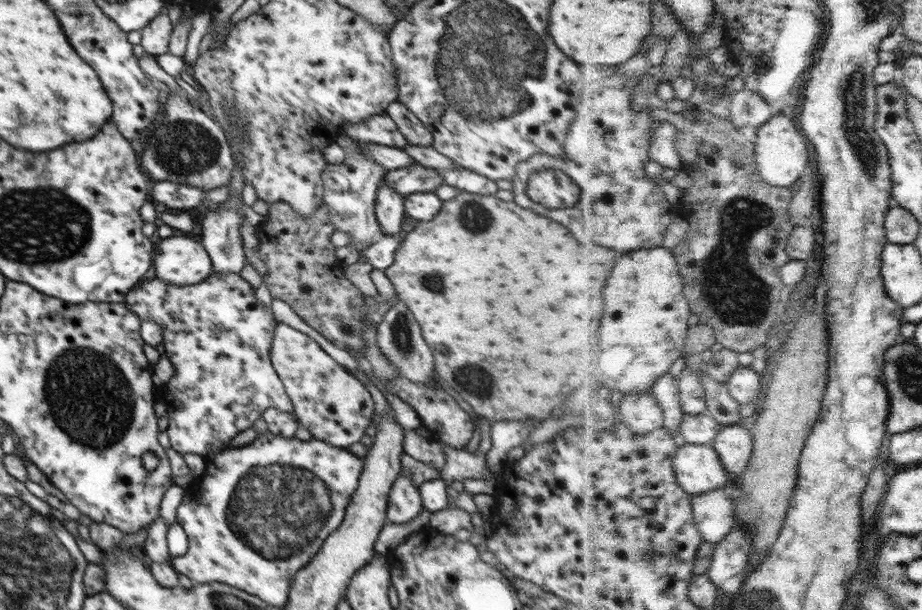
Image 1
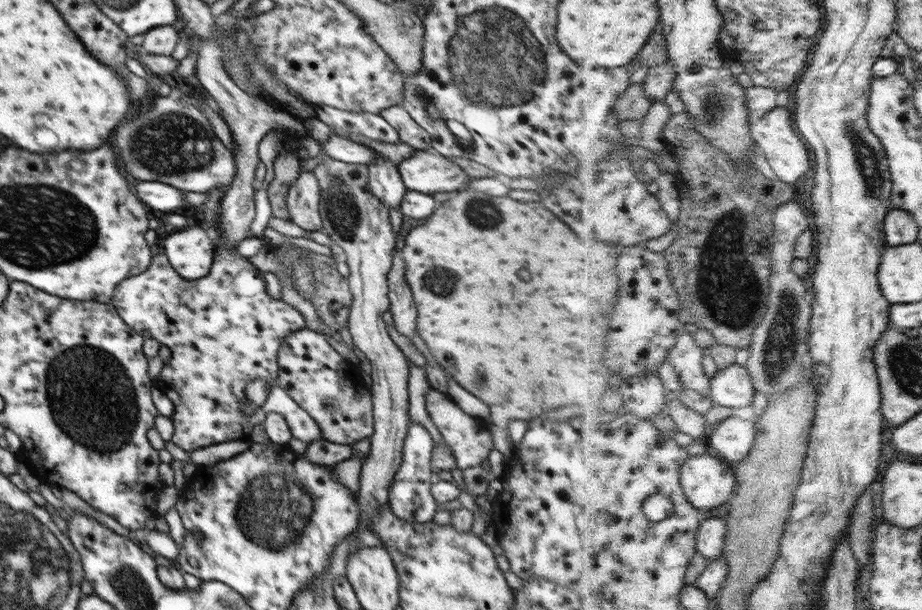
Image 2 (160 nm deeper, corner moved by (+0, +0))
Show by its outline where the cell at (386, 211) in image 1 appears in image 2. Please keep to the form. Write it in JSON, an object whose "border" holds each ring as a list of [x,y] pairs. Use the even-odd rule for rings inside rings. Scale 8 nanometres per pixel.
{"border":[[[376,159],[367,164],[367,169],[370,193],[374,193],[389,209],[399,208],[407,190],[397,165],[388,159]]]}

